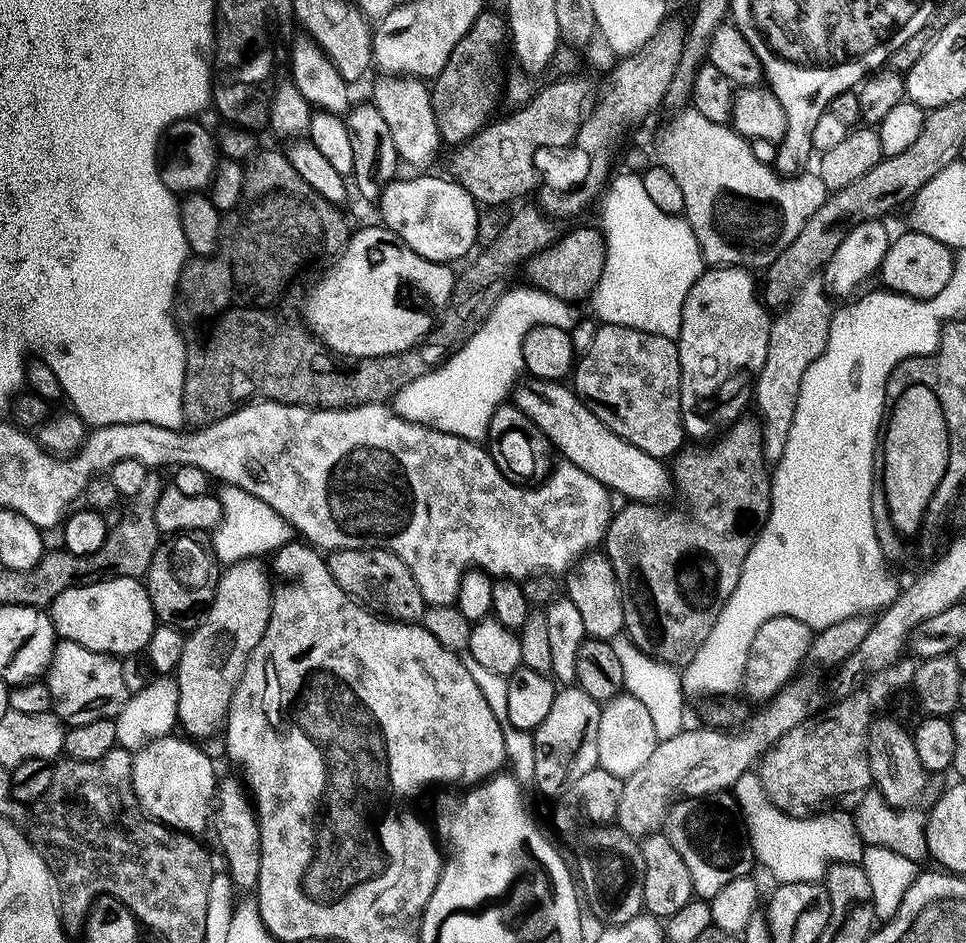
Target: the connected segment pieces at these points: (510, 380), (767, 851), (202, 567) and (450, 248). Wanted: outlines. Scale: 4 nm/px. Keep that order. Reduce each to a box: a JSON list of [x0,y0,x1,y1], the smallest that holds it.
[[394,287,577,442],[734,770,865,884],[146,532,222,630],[378,174,481,265]]

